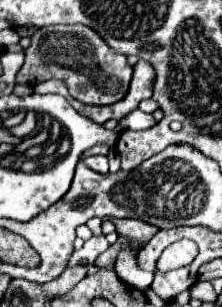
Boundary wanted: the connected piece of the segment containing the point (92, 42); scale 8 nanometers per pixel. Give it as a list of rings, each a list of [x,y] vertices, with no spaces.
[[[73,24],[73,26],[47,26],[39,28],[33,38],[31,46],[25,50],[25,64],[17,74],[19,84],[39,84],[49,78],[59,78],[67,84],[69,94],[93,106],[109,106],[127,94],[129,82],[133,76],[133,66],[129,66],[123,54],[113,52],[107,42],[91,28]]]

